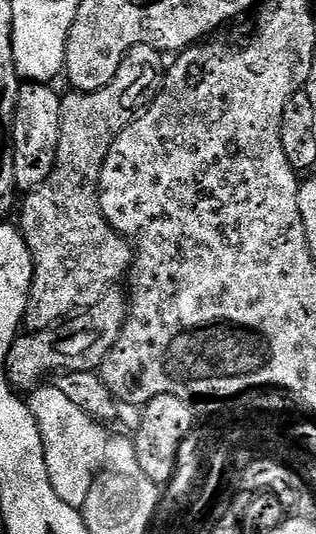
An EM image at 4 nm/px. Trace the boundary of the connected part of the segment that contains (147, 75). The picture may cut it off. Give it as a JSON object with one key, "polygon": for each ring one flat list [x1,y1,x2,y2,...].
{"polygon":[[134,45,134,49,130,49,126,53,126,57,122,61,122,65,118,65,118,73,114,73,114,81,110,81,110,85,106,85,97,91,72,91,65,94,61,98,62,105,62,129,58,137,58,157,54,161,54,169,50,173,50,177,46,177,46,181,42,181,42,185,38,185,34,190,27,192,23,196,22,202,18,207,18,215,20,211,20,223,18,222,18,230,24,236,26,245,32,254,32,284,30,285,30,293,28,294,28,304,26,305,26,313,22,324,25,332,47,331,53,325,59,324,61,321,69,318,73,313,79,312,85,307,92,307,100,298,104,296,109,289,120,279,123,280,127,276,132,266,132,256,134,248,125,239,123,235,119,235,111,225,106,221,106,217,100,208,100,170,106,161,106,157,110,153,110,149,114,145,116,136,122,133,122,129,126,129,134,122,135,119,147,108,148,104,155,99,162,86,162,76,166,71,165,56,161,52,154,50,150,45]]}

